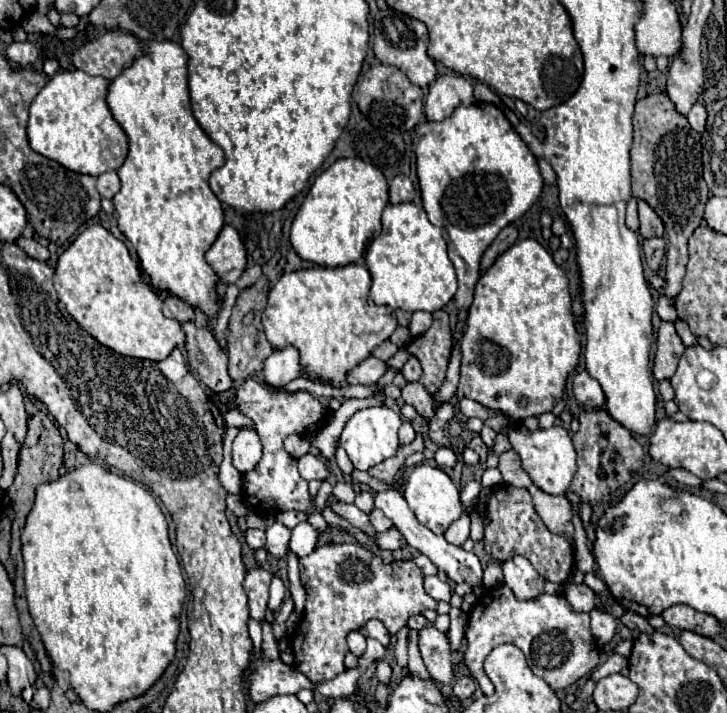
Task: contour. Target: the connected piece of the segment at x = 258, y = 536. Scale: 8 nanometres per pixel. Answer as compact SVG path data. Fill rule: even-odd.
M247 530L245 540L247 540L247 544L249 544L253 550L265 548L265 532L263 532L263 530Z

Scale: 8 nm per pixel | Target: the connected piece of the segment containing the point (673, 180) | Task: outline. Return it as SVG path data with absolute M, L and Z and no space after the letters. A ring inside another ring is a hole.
M651 94L639 100L633 116L633 148L631 148L631 188L633 196L645 200L663 220L667 230L667 286L665 294L675 298L681 290L687 264L687 240L703 220L703 208L709 188L701 168L701 136L691 130L687 118L679 114L665 94Z

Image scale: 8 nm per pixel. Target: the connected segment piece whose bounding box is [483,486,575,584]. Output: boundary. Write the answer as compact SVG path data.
M499 486L493 490L487 508L485 508L485 550L487 554L497 560L497 562L505 562L515 554L525 556L533 568L549 582L557 582L557 584L565 584L567 576L571 574L573 566L575 566L575 558L573 558L573 546L561 538L551 534L545 524L541 522L541 518L537 518L537 512L533 508L531 496L527 490L523 488L515 488L515 486Z

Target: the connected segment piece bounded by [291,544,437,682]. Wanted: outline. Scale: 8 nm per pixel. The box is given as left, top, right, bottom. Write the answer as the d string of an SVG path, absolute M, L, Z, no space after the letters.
M341 544L341 546L321 546L315 548L309 556L299 560L301 582L307 592L305 616L301 620L301 634L291 636L291 646L295 654L295 668L305 674L311 682L323 682L339 676L345 672L345 654L349 652L347 634L353 630L363 628L369 620L381 620L390 634L397 634L411 616L421 614L423 610L437 608L437 602L425 592L423 588L423 572L409 560L409 562L389 562L385 564L379 554L359 546L359 544Z

